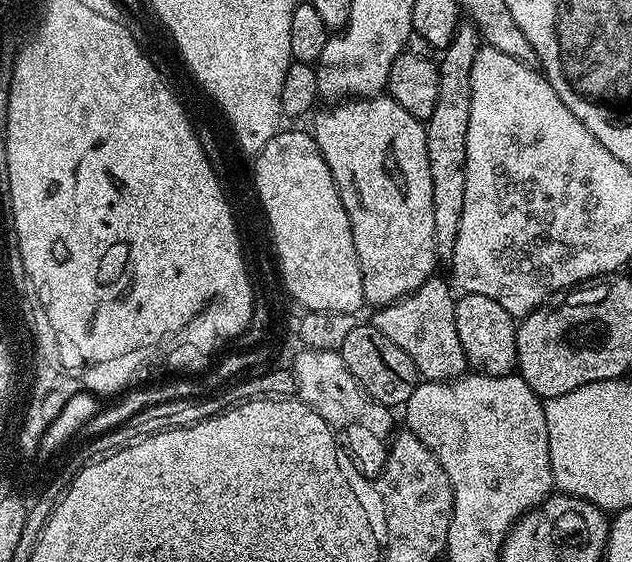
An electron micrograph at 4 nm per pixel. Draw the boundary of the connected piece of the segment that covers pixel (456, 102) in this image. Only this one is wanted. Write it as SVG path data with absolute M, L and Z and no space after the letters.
M465 22L458 27L448 48L444 49L442 60L439 60L439 98L435 110L431 110L425 124L427 134L427 158L431 162L431 202L435 206L435 246L438 257L452 257L455 250L455 238L459 234L459 218L463 218L463 194L467 190L467 122L471 118L471 66L477 57L477 49L483 41L478 29L472 23Z

